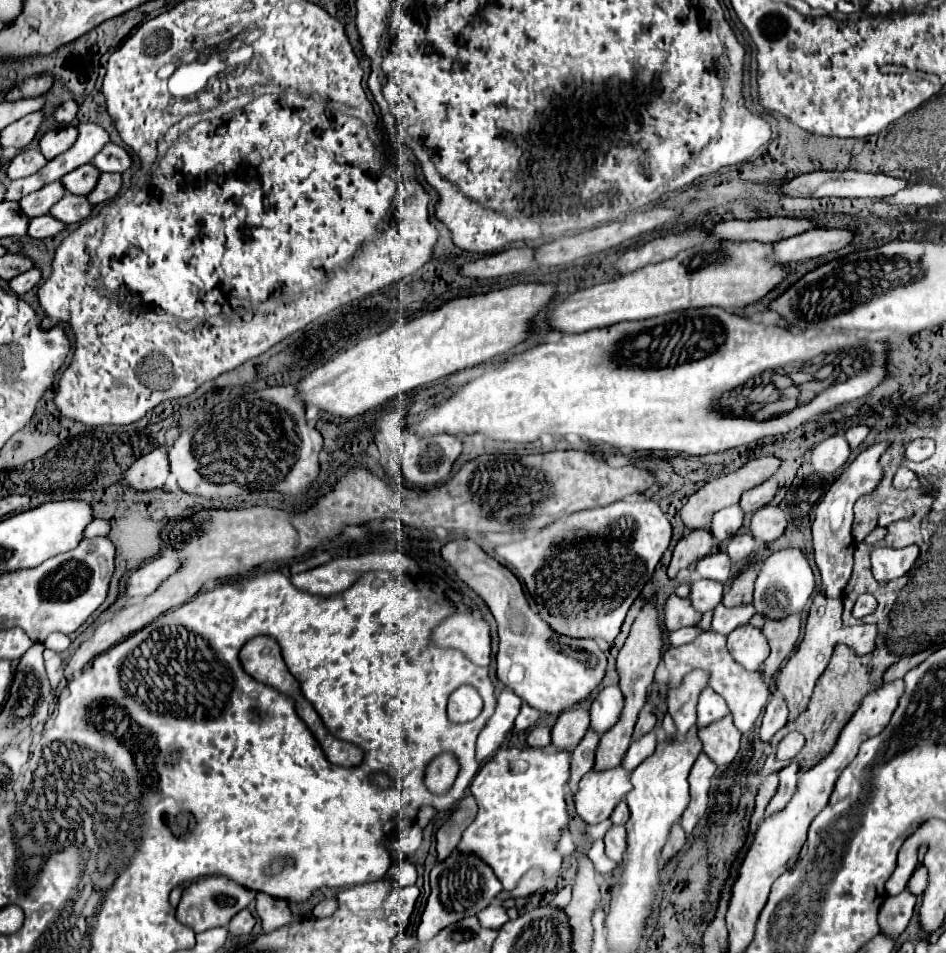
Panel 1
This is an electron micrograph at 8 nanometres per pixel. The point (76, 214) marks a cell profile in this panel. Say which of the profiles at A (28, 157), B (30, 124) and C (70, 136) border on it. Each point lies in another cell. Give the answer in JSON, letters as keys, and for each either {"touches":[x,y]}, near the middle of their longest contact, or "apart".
{"A":"apart","B":"apart","C":"apart"}

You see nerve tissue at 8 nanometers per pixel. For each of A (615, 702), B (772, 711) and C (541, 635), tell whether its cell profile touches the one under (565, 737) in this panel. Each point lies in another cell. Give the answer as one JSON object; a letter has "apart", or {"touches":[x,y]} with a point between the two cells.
{"A":{"touches":[589,718]},"B":"apart","C":{"touches":[567,708]}}

